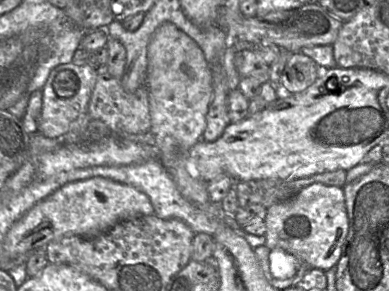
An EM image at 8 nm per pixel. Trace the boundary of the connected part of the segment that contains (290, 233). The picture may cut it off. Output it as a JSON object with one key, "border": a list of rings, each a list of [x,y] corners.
{"border":[[[313,183],[290,199],[269,206],[264,222],[265,245],[270,251],[284,252],[279,260],[289,259],[286,255],[291,255],[311,268],[327,271],[340,259],[349,228],[343,189]]]}

